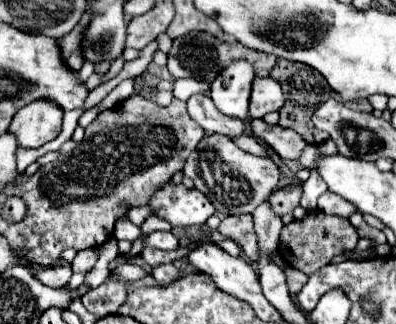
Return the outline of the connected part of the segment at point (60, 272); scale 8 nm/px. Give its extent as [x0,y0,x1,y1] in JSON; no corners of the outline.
[36,266,72,288]

